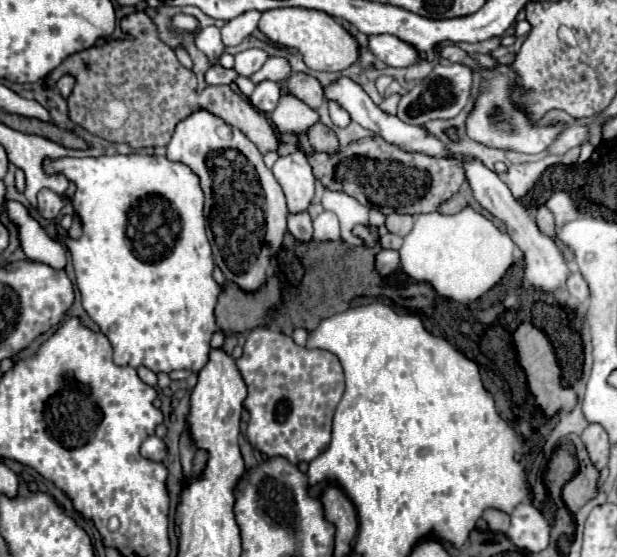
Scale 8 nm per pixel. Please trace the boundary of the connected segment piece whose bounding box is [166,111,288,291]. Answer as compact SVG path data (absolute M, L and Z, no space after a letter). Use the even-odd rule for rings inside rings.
M196 111L176 125L176 131L168 143L166 157L170 161L188 165L200 179L200 187L204 191L204 217L208 223L206 227L208 241L212 245L214 261L224 271L226 279L234 281L244 291L256 291L258 287L262 287L266 281L266 269L270 265L270 259L282 245L282 237L286 233L286 215L288 215L282 187L274 179L272 171L264 165L262 153L236 127L230 127L226 121L222 121L220 117L208 111ZM230 149L236 149L242 155L212 155L216 151L230 151Z

